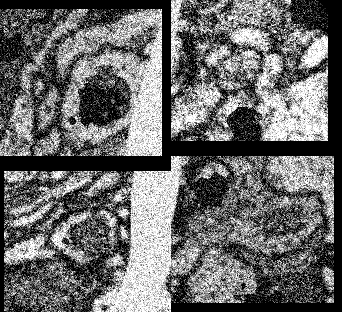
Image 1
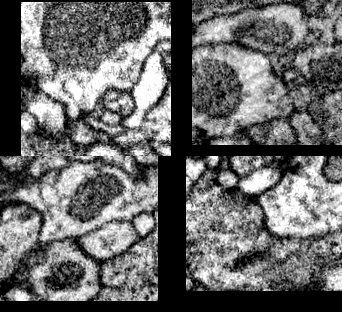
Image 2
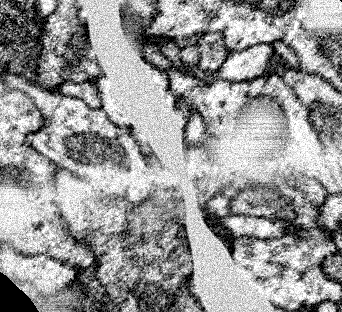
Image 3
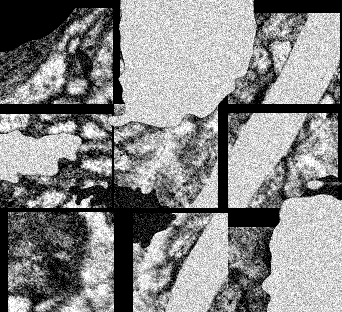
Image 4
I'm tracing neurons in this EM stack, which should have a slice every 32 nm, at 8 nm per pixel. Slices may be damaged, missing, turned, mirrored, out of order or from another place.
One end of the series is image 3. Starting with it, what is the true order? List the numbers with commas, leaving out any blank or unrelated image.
3, 2, 4, 1

